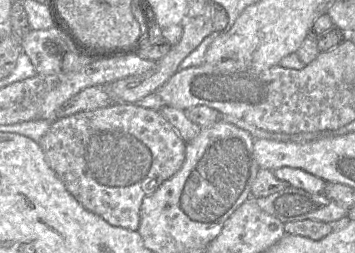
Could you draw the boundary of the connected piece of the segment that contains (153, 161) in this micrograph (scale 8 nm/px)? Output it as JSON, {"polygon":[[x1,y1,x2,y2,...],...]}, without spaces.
{"polygon":[[111,104,104,108,90,111,83,111,51,122,46,134,38,142,44,153,45,160,49,167,63,182,65,188,74,198,87,210,101,216,112,226,118,226,130,231,137,231,140,224,140,209,143,199,156,191,166,180,170,179,182,167,186,157,186,142,180,137,174,127,160,113,160,111,147,109,135,104]]}

